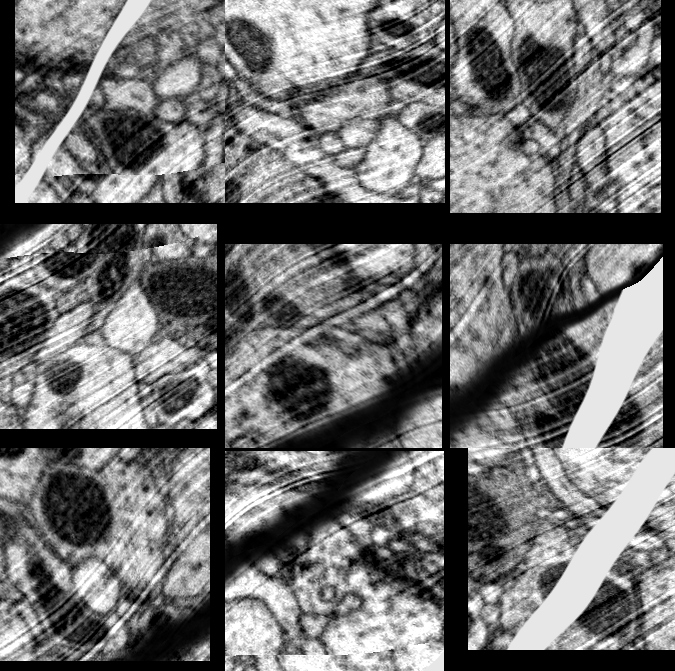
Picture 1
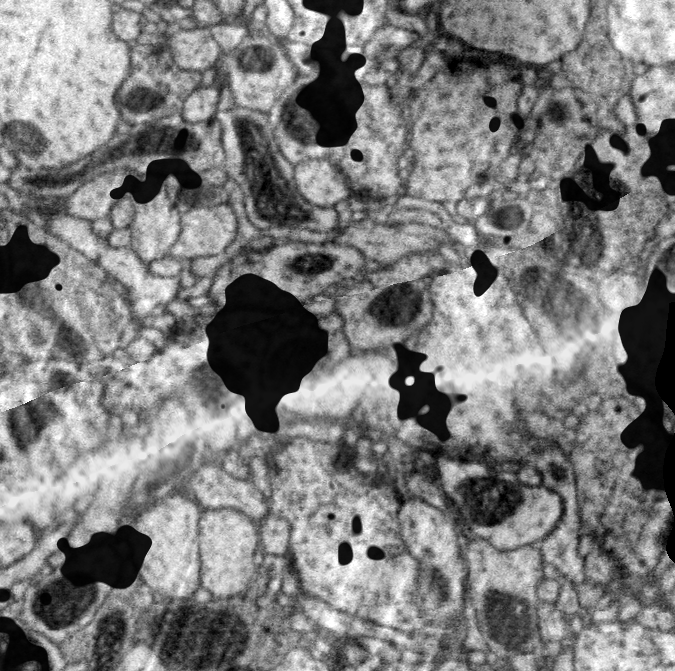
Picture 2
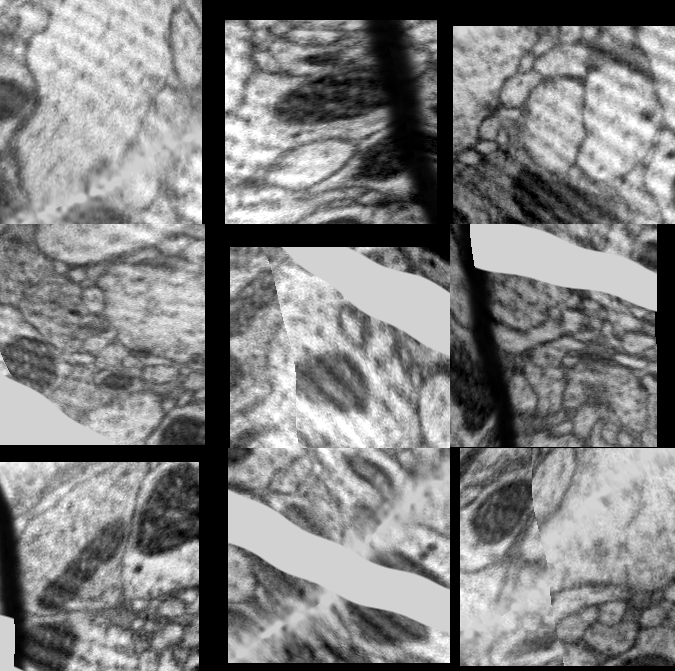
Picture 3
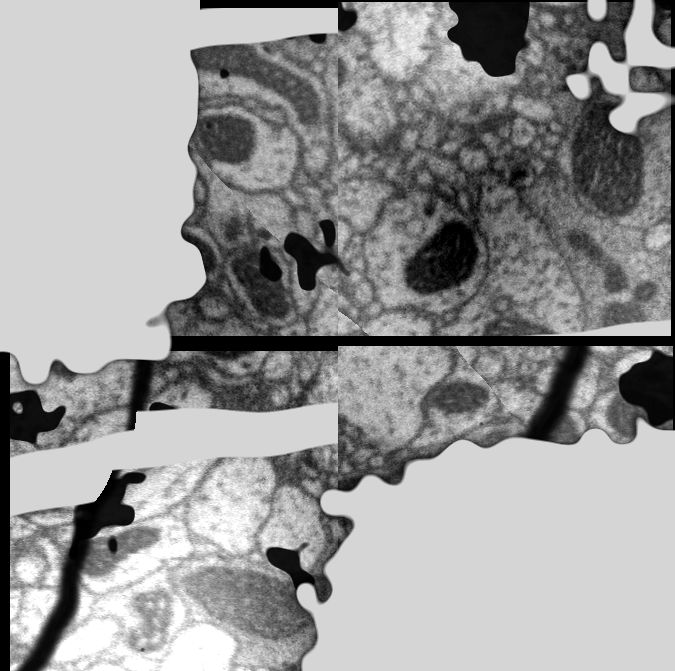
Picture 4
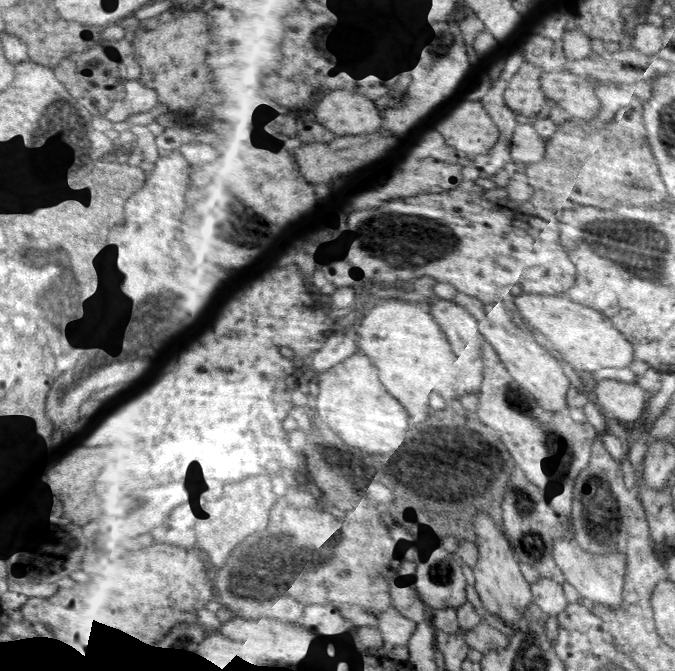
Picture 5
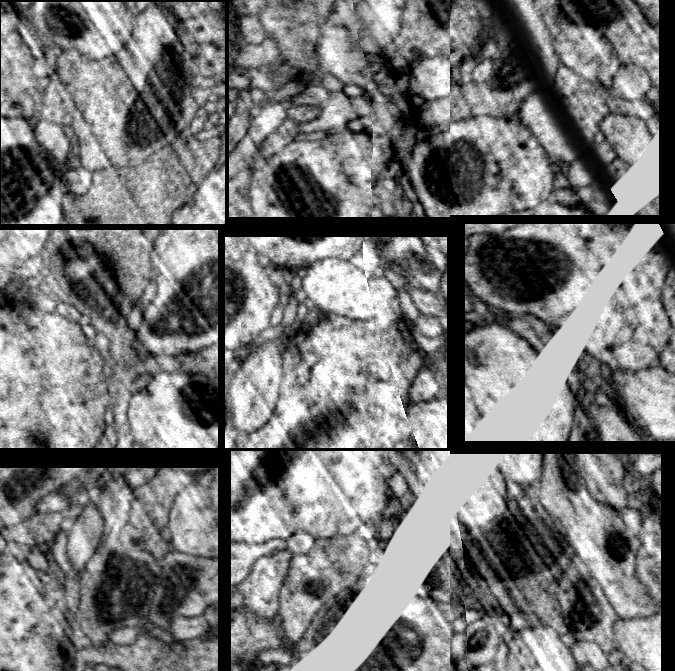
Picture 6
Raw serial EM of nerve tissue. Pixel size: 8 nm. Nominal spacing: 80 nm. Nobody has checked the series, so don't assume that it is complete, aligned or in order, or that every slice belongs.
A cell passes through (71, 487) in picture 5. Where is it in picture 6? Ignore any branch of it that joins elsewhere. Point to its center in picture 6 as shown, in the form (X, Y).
(151, 502)

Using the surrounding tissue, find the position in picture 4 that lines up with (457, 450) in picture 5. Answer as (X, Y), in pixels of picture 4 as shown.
(222, 589)

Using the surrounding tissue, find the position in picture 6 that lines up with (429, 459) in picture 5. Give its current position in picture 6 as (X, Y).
(486, 542)

